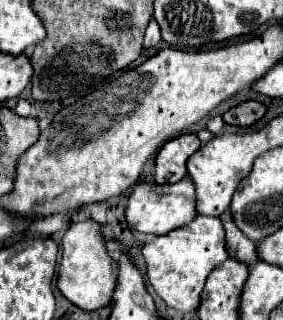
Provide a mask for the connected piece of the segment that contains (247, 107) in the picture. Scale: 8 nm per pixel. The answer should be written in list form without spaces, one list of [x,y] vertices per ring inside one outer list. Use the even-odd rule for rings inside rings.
[[[248,100],[242,102],[234,108],[230,108],[228,112],[224,112],[224,122],[226,124],[234,124],[234,126],[250,126],[254,122],[258,122],[262,116],[266,114],[266,106],[256,102],[256,100]]]

